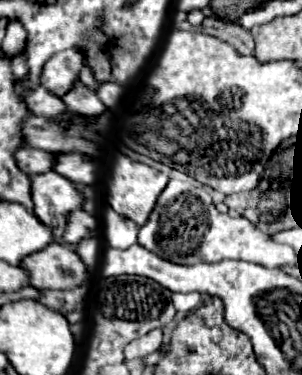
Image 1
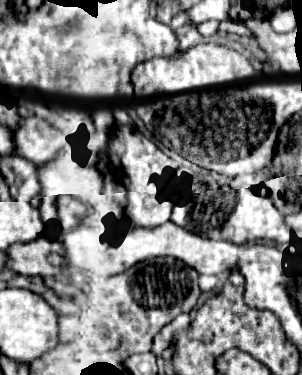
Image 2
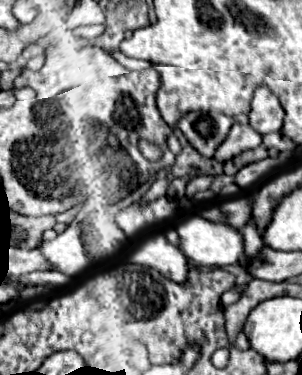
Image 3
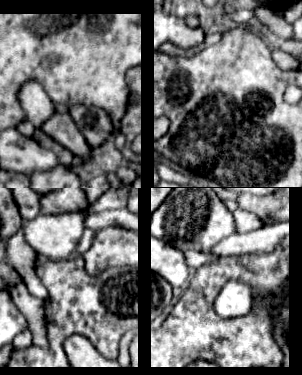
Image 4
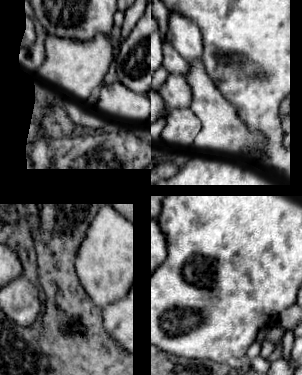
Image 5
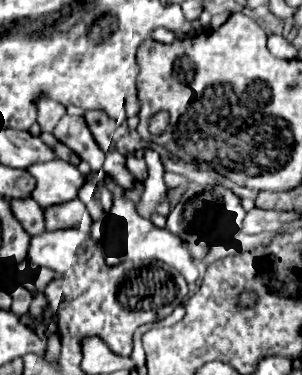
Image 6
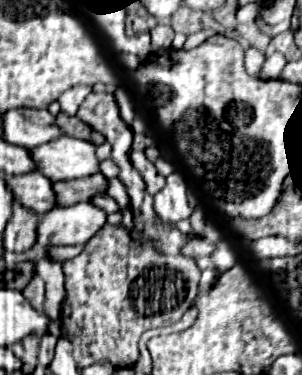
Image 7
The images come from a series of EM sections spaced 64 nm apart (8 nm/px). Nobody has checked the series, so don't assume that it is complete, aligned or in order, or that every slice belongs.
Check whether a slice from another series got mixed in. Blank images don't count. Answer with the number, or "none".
5

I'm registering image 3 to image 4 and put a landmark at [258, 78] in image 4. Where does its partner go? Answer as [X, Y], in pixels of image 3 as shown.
[64, 78]

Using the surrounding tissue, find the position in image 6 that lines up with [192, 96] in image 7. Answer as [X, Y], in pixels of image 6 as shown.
[218, 71]

